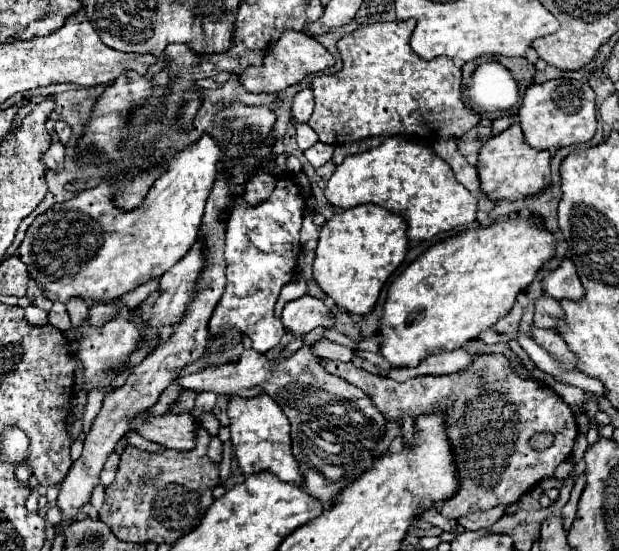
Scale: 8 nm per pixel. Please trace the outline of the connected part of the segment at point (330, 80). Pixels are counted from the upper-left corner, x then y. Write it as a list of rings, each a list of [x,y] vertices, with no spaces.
[[[415,20],[405,22],[375,22],[345,34],[337,42],[337,50],[343,60],[343,68],[335,74],[319,74],[313,78],[315,110],[309,118],[309,126],[317,132],[319,140],[325,144],[347,144],[371,136],[421,136],[421,138],[441,138],[453,136],[461,138],[467,130],[479,124],[481,116],[467,110],[461,100],[461,68],[449,58],[423,60],[409,48],[409,38],[413,34]]]

